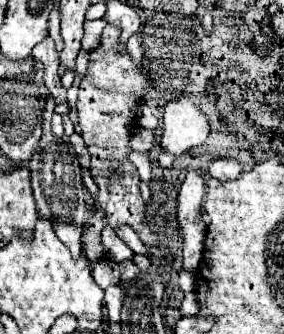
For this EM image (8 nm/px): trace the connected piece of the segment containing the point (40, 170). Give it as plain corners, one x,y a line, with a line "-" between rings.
49,97
45,113
43,113
45,123
43,123
43,137
41,137
41,143
39,143
39,151
33,153
31,163
29,163
33,195
35,195
39,217
53,221
55,233
61,239
61,243
67,245
73,259
79,259
81,253
83,253
81,233
83,233
83,223
87,219
83,183
81,183
81,175
79,175
81,167
79,167
77,155
75,155
75,149
71,147
71,143
63,137
57,137
51,131
51,117
55,113
53,109
55,109
55,101
53,101
53,97

